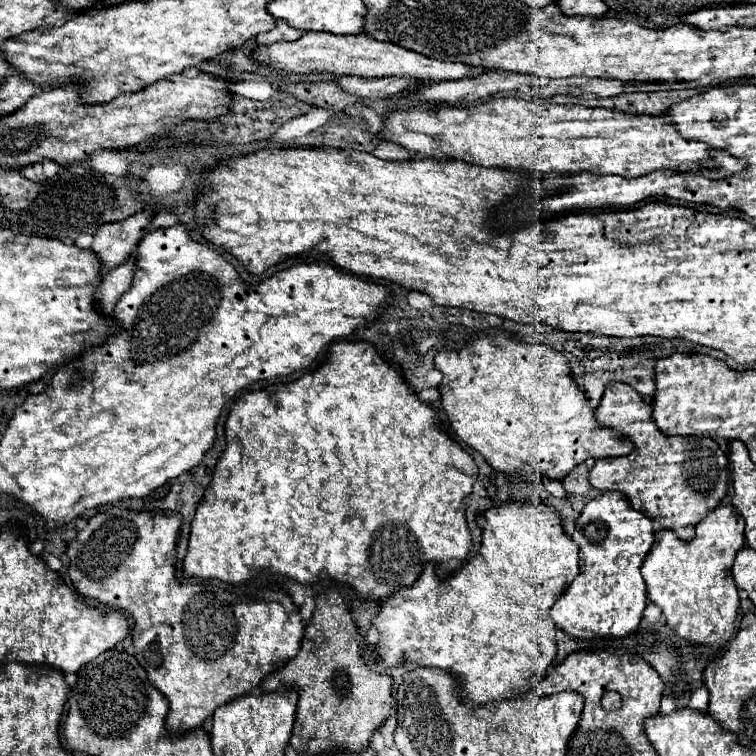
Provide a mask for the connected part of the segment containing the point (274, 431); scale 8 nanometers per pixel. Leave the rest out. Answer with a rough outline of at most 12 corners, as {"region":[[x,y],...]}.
{"region":[[372,343],[244,393],[184,573],[386,599],[472,457]]}

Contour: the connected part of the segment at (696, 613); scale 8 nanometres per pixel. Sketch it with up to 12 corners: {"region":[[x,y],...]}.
{"region":[[722,503],[690,541],[656,531],[648,599],[690,643],[722,647],[740,597],[742,515]]}

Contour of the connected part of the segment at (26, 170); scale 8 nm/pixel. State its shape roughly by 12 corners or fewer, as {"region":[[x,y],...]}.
{"region":[[40,163],[22,167],[22,175],[30,181],[44,181]]}

